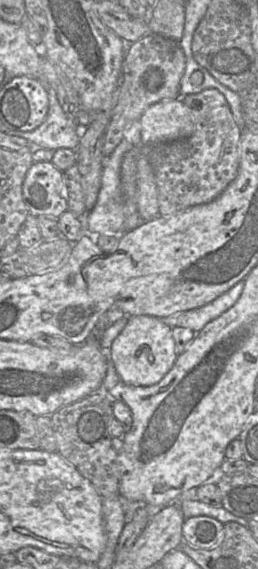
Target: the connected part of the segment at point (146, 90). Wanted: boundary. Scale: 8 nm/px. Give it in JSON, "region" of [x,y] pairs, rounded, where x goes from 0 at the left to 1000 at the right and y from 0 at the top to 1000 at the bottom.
{"region":[[[578,58],[492,77],[461,149],[461,172],[399,241],[395,269],[419,276],[465,253],[481,228],[543,209],[558,195],[628,176],[702,172],[698,142],[721,116],[721,102],[690,72],[620,60]]]}

